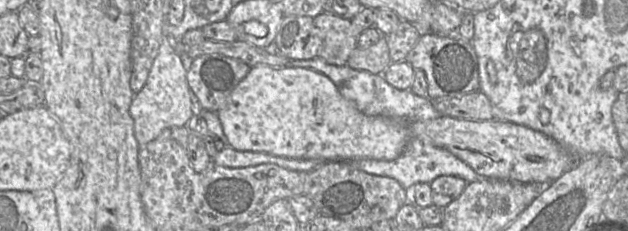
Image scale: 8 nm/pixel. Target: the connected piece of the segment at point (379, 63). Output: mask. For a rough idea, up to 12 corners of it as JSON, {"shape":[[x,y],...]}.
{"shape":[[386,36],[356,47],[347,66],[382,74],[391,63]]}

